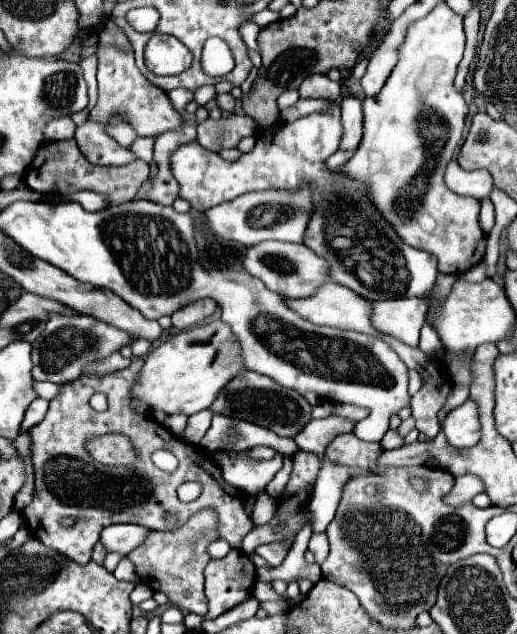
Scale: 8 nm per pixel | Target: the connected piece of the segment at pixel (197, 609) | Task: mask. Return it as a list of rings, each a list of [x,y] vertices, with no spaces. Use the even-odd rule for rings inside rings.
[[[202,510],[174,532],[152,530],[146,542],[130,552],[130,560],[136,566],[140,580],[154,590],[162,590],[168,596],[170,604],[178,606],[184,614],[204,616],[208,612],[208,600],[204,596],[202,572],[210,562],[206,546],[212,540],[216,540],[216,514],[212,510]]]

